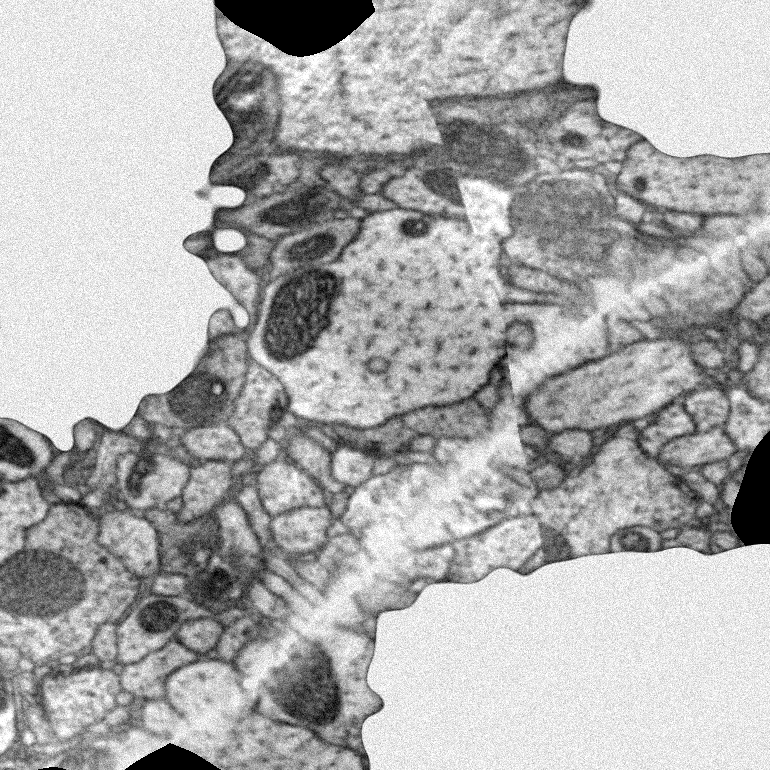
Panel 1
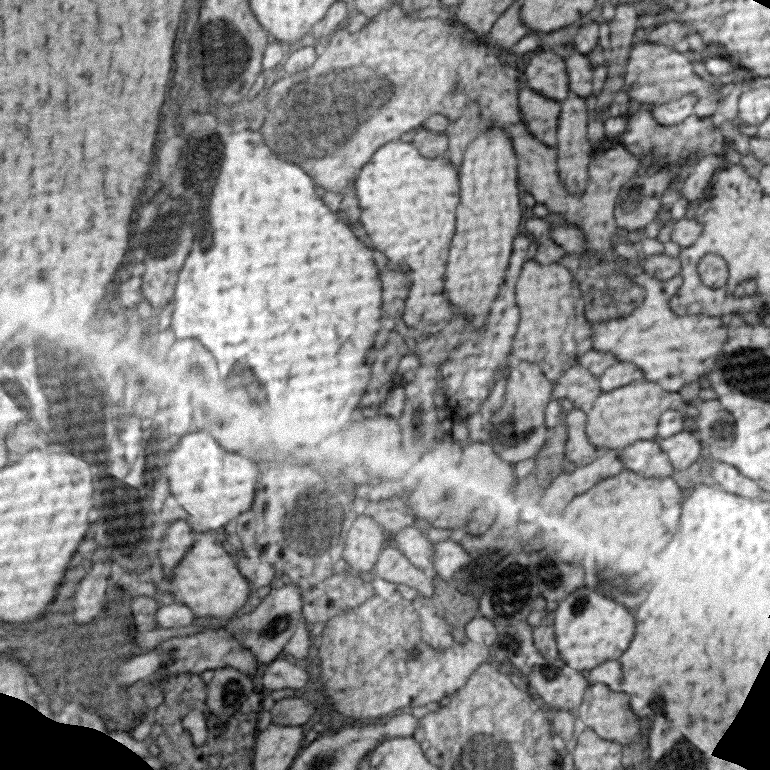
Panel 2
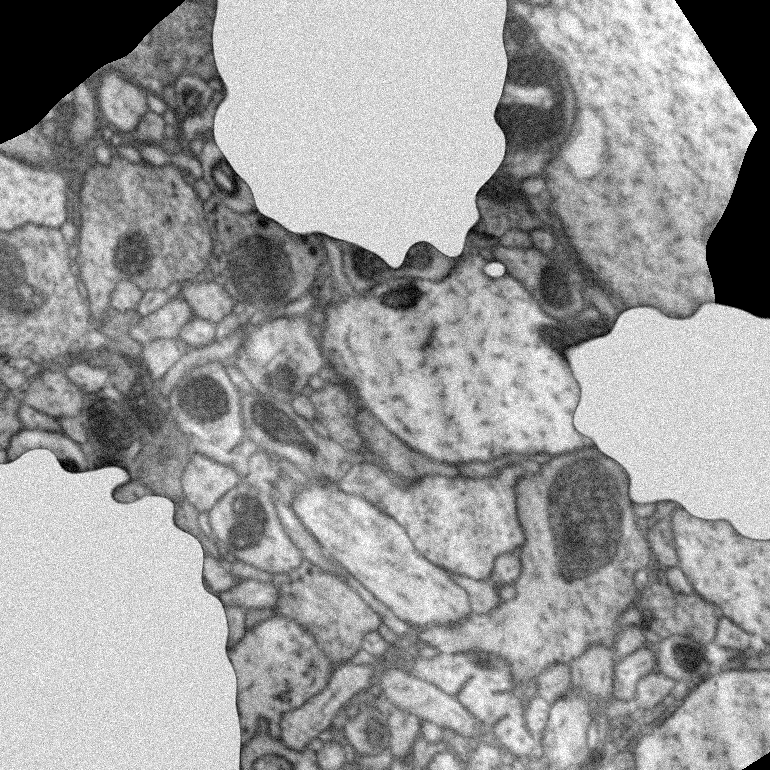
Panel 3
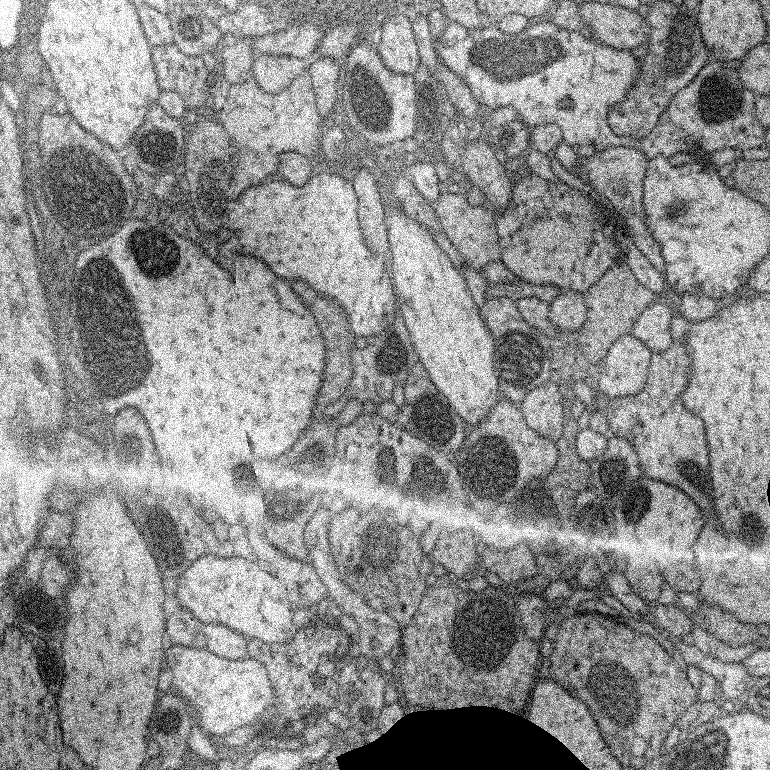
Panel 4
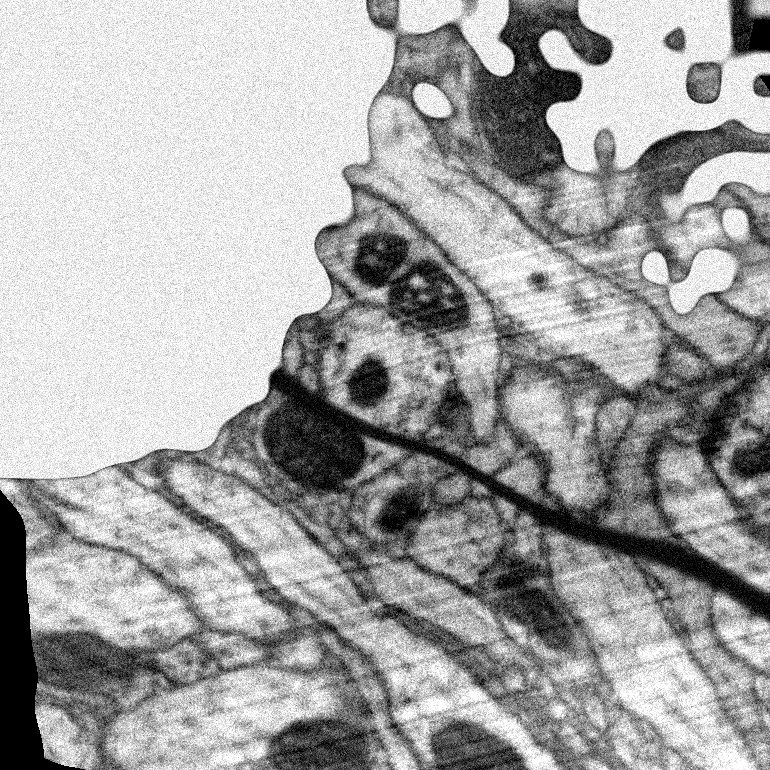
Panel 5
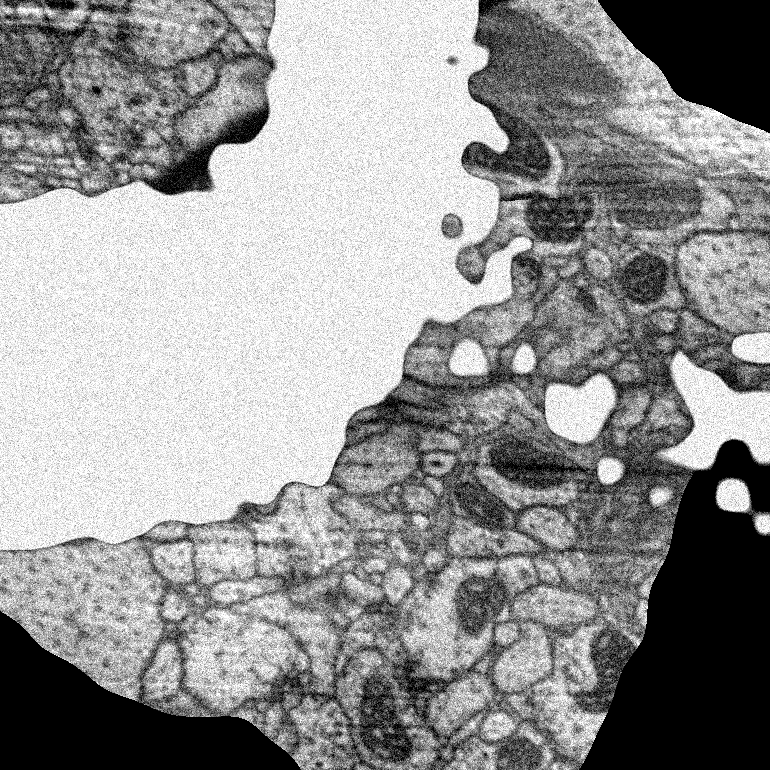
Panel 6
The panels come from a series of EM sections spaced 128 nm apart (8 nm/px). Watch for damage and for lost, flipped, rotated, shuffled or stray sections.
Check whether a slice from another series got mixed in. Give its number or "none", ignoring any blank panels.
5

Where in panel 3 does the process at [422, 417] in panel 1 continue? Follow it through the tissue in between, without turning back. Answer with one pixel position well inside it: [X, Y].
[402, 459]

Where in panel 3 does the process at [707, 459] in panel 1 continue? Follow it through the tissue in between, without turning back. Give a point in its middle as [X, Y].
[402, 688]

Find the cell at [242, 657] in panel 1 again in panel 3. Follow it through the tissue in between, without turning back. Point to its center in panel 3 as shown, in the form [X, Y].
[131, 494]

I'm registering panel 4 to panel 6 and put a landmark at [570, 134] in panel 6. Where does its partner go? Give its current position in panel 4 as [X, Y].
[53, 257]

